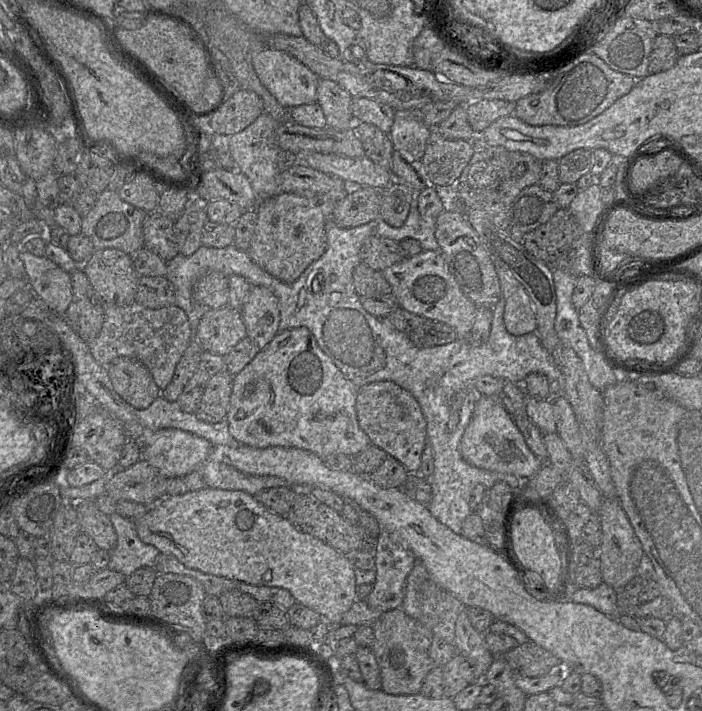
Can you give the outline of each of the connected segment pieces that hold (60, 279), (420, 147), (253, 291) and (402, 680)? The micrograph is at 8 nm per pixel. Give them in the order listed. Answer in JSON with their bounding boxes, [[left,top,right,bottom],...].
[[20,248,72,317],[389,110,431,160],[240,286,279,350],[371,608,434,695]]

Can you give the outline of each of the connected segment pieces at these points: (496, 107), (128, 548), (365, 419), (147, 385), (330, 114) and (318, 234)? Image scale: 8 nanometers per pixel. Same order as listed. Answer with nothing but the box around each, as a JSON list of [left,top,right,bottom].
[[466,100,515,135],[107,514,160,577],[356,382,427,474],[107,357,161,410],[317,79,355,130],[247,193,341,283]]

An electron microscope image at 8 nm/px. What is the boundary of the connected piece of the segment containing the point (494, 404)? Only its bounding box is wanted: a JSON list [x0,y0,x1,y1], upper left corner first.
[460,396,544,479]

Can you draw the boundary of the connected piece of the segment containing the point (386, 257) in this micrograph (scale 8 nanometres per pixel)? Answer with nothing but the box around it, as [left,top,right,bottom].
[362,237,405,271]

